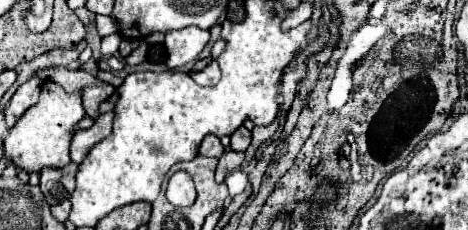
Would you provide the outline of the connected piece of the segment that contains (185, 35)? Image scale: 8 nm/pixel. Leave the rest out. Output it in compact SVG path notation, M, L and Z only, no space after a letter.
M184 27L178 31L166 33L164 47L168 53L168 59L166 59L168 69L176 69L194 61L200 55L200 51L206 47L208 39L210 39L210 33L198 27Z

